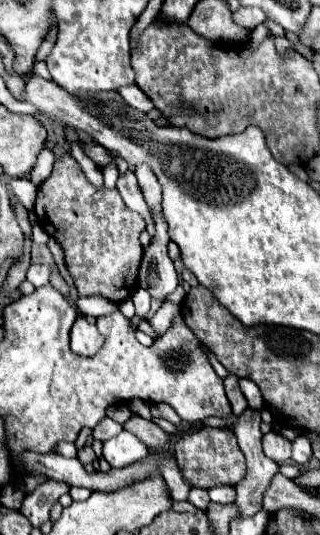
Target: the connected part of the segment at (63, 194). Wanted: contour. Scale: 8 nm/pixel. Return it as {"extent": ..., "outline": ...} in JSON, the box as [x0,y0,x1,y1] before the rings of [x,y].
{"extent":[35,154,145,302],"outline":[[[65,154],[55,162],[51,176],[39,186],[35,214],[39,226],[61,244],[79,296],[103,296],[111,302],[123,302],[135,292],[143,258],[139,234],[145,230],[145,220],[125,206],[117,188],[91,186],[75,158]]]}

